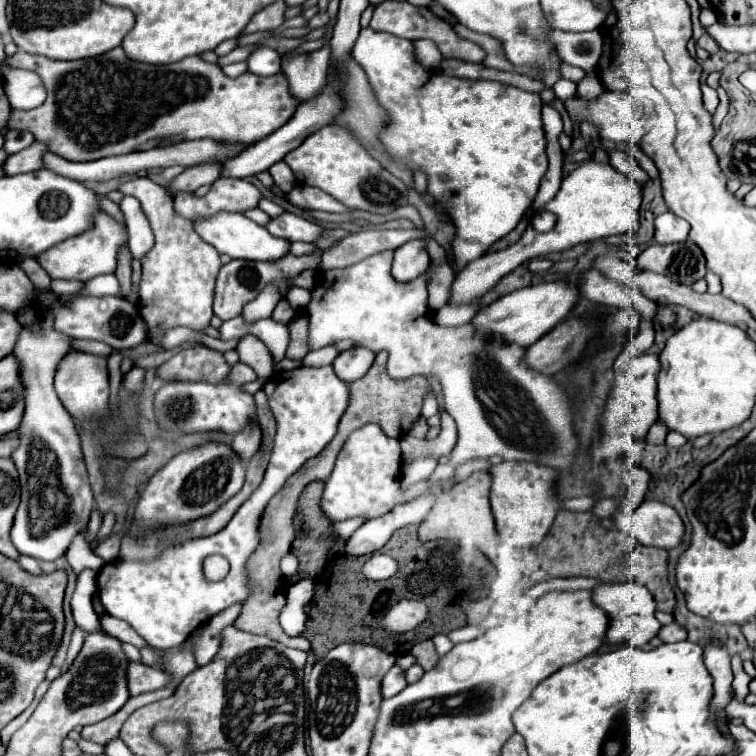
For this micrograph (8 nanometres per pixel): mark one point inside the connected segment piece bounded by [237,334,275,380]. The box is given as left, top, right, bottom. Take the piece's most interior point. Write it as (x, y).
(252, 351)

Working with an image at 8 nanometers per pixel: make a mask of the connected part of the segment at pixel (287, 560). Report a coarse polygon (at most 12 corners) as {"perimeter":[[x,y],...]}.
{"perimeter":[[287,552],[281,558],[285,576],[297,572],[297,556]]}

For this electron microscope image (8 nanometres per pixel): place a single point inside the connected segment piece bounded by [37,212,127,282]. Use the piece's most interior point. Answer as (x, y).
(94, 253)

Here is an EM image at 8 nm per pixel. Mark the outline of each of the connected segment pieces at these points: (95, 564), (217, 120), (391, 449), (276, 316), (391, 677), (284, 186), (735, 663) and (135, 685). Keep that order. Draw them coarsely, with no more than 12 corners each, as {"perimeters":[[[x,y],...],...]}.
{"perimeters":[[[87,530],[73,538],[65,558],[79,574],[107,564],[95,556]],[[123,48],[17,52],[47,100],[11,110],[53,154],[211,138],[253,144],[297,108],[287,80]],[[377,424],[357,428],[325,480],[331,520],[379,518],[447,482],[403,488],[401,446]],[[282,299],[271,317],[281,323],[288,323],[295,315],[295,310]],[[399,666],[385,674],[381,680],[383,698],[399,694],[405,682]],[[281,160],[269,168],[277,186],[287,194],[297,186],[291,168]],[[732,656],[733,689],[740,702],[749,693],[751,678],[742,659]],[[141,662],[127,666],[131,696],[157,690],[169,676]]]}

